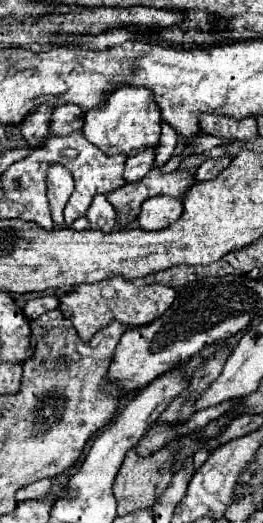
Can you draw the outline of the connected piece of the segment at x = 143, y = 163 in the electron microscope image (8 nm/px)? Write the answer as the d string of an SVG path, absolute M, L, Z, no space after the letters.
M145 148L139 154L127 158L127 164L125 164L125 180L127 182L135 182L135 180L145 178L145 174L155 164L155 154L157 154L157 148Z

